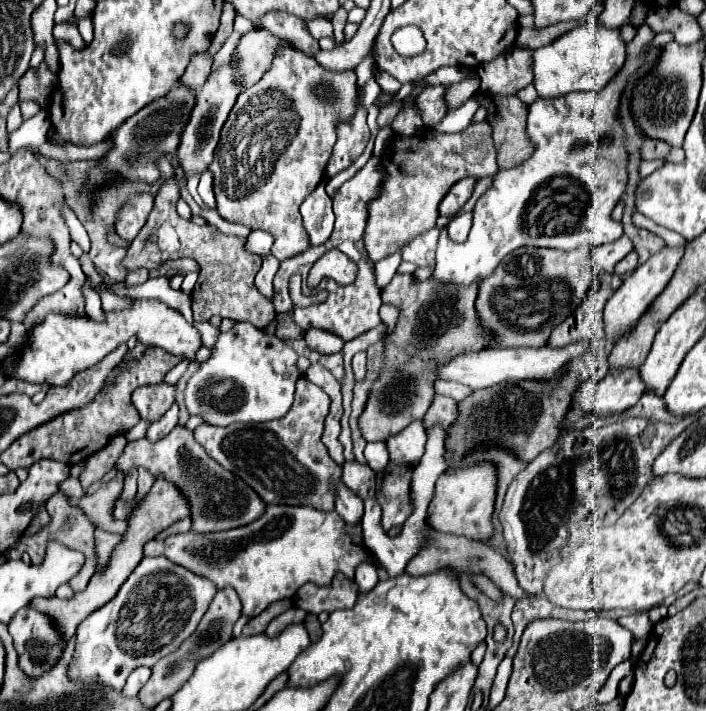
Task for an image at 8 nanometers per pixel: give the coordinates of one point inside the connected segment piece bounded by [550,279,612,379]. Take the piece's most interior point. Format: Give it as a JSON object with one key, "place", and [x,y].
{"place":[586,322]}

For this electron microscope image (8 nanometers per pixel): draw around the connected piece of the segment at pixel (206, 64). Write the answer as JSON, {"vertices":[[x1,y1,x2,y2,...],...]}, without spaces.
{"vertices":[[200,53,192,57,192,63,188,65,186,73,180,77,184,81,184,85,188,85,190,89,200,89,206,81,206,77,212,71,212,57,208,57,208,53]]}

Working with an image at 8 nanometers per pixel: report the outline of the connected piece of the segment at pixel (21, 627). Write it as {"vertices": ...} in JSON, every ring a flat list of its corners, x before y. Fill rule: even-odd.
{"vertices":[[24,607,14,615,8,629,10,629,10,635,14,639,16,653,18,653,18,665,28,677,36,677,36,679,42,677,62,659,66,639,60,635,60,631,58,631,58,627,50,615,40,613,32,607]]}

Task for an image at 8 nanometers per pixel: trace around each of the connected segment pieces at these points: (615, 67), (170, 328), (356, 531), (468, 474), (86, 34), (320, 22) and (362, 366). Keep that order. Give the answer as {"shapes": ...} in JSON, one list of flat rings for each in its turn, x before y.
{"shapes":[[[586,21,532,53,532,85,540,97,560,97,572,91,600,91,612,77,616,77,624,61,626,43,620,37,620,29,608,29,602,23]],[[134,299,128,309,110,313,104,311,104,321,94,321,88,315,62,317,62,313,50,313,48,317,44,317,40,327,36,325,36,329,26,335,16,355,14,369,8,377,36,385,66,385,78,371,96,365,120,343,126,343,132,335,138,335,138,339,146,345,156,345,166,349,168,353,184,355,188,361,194,359,198,347,202,345,200,333,194,329,194,325,190,325,166,303,156,299]],[[266,505,266,511,260,519,256,519,250,525,244,525,240,529,230,529,230,531,220,531,220,533,178,533,172,535,164,541,148,541,144,545,144,555,148,557,158,557,164,555,170,561,200,573,202,577,214,581,220,587,234,587,240,603,244,607,246,617,256,617,260,615,270,603,294,597,294,593,300,589,300,585,314,583,314,585,330,585,334,575,341,571,346,579,354,579,354,569,360,563,376,563,378,569,382,571,382,565,376,561,376,557,364,547,362,541,362,527,360,525,348,525,338,515,338,513,324,513,312,507,298,507,298,505]],[[488,461,444,471,436,481,436,491,428,505,426,523,442,533,464,535,474,541,488,541,494,535,492,513,494,513,496,485,498,485,498,469,494,463]],[[88,17,88,19,78,19,78,31,80,31,80,35,82,35,84,43,86,43,86,45,90,45,92,35,94,35,94,29,92,29,92,19,90,19,90,17]],[[312,19,306,21,306,29,314,39,322,39,322,37,332,37,332,23,328,19]],[[356,353,352,357,352,371,354,371,356,381,364,379,364,375,366,375,366,353]]]}

